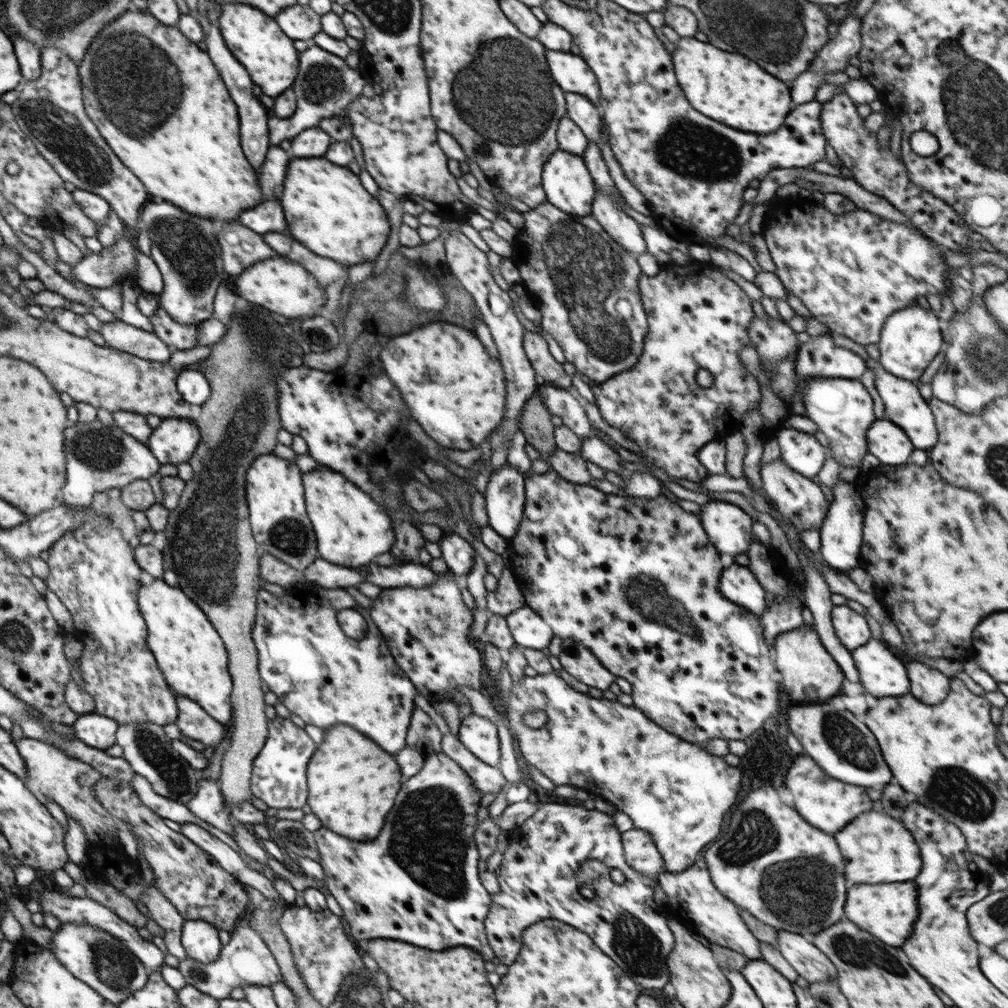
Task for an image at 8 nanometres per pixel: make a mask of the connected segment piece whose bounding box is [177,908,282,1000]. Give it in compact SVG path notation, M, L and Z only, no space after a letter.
M250 908L236 922L236 927L230 933L230 940L222 946L216 962L204 964L188 956L179 962L177 968L183 974L187 984L208 996L212 996L212 998L222 1000L230 996L231 990L242 985L270 987L275 982L282 980L281 970L275 956L272 954L271 948L268 948L268 945L264 942L264 939L250 926L249 914Z

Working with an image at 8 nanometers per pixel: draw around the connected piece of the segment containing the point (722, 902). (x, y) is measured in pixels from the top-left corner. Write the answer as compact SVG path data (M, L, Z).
M699 855L695 863L682 872L663 870L656 881L668 897L665 912L682 922L692 933L704 936L710 943L736 950L748 960L760 960L763 957L761 942L749 931L744 919L740 918L740 909L732 904L731 900L728 900L711 881L703 857Z

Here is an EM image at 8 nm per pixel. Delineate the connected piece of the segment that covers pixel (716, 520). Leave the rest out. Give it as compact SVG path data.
M709 501L702 506L700 516L708 538L720 555L744 554L754 541L755 520L732 502Z

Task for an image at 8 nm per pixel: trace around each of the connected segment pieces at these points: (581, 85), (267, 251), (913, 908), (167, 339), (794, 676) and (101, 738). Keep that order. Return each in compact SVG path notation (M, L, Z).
M547 50L546 60L556 84L560 86L560 89L565 94L572 92L586 96L586 98L589 98L599 108L601 114L601 107L599 106L600 88L596 75L590 70L588 63L580 55L575 55L571 52L569 53Z
M238 221L220 224L217 240L224 270L232 276L240 276L255 262L282 257L266 244L262 234L246 228Z
M898 882L898 884L856 884L848 888L846 900L846 918L856 926L864 928L872 936L880 938L890 946L902 946L910 932L912 924L918 918L918 902L916 902L917 886L915 882Z
M158 304L157 311L150 318L152 324L152 333L154 333L160 340L163 340L173 351L182 351L192 349L197 345L198 332L200 332L198 325L182 325L176 323L168 312L164 311L160 304Z
M800 625L795 629L783 632L775 638L774 648L776 658L774 667L782 674L782 686L794 700L837 700L841 694L842 682L845 674L842 674L840 665L832 658L832 655L824 648L818 633L813 626Z
M92 712L79 715L71 727L75 738L92 748L104 751L116 742L119 724L114 719Z

